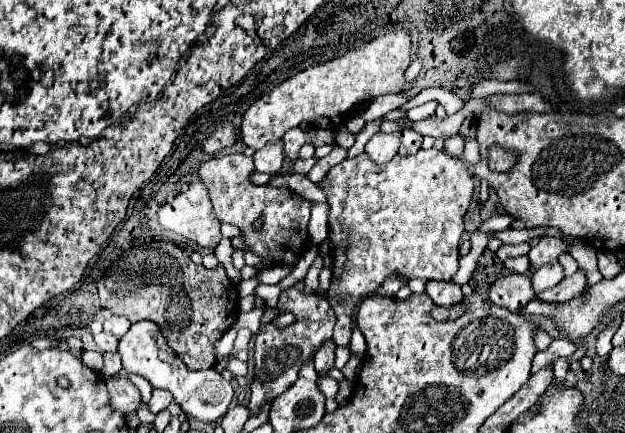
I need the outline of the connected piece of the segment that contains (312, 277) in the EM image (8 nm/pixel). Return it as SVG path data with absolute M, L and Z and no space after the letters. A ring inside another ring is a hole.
M317 256L309 268L304 281L305 285L313 290L313 292L317 291L319 288L319 274L323 267L322 257Z

